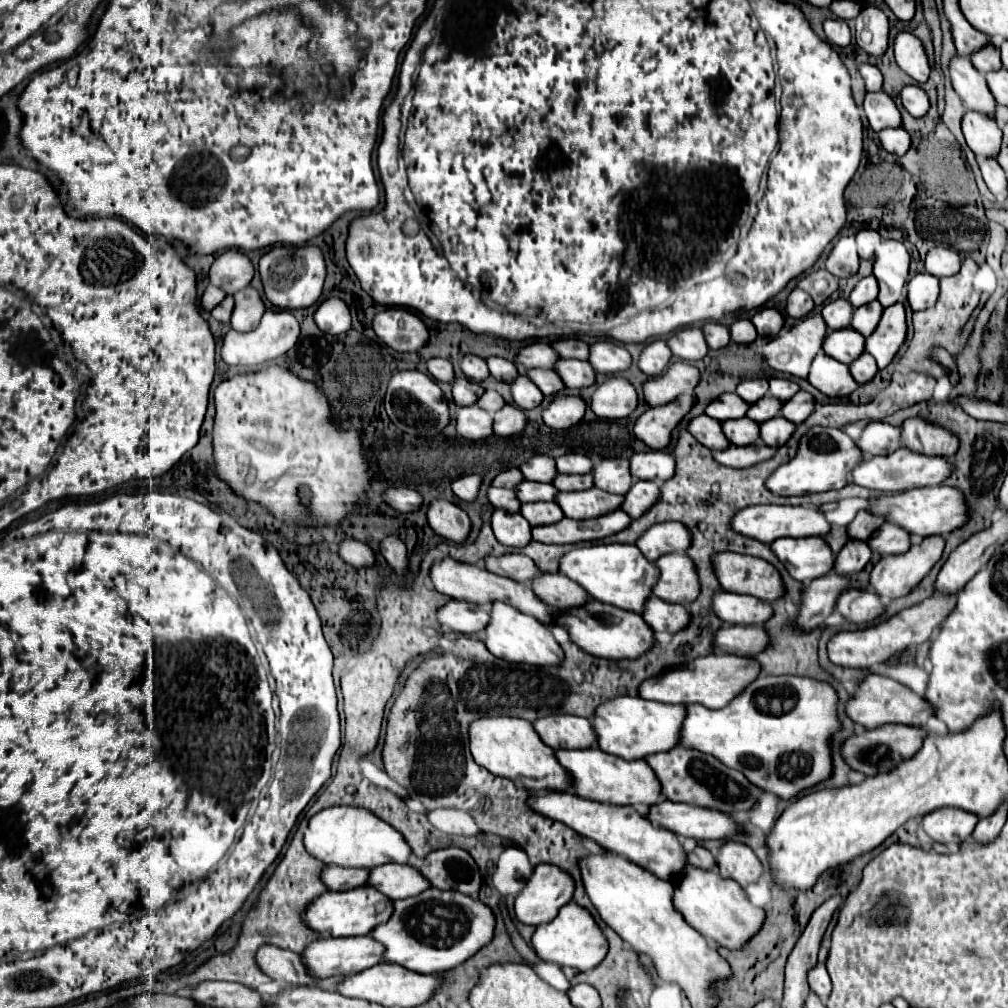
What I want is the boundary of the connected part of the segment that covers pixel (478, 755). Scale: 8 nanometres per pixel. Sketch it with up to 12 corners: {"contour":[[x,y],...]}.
{"contour":[[469,725],[477,765],[529,791],[567,791],[569,777],[533,725]]}

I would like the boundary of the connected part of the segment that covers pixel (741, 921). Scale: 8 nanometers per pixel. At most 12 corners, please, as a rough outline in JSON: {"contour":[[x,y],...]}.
{"contour":[[685,863],[673,905],[705,939],[739,949],[763,923],[739,883]]}

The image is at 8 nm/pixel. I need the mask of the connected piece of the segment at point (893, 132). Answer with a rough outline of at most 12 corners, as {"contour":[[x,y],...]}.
{"contour":[[903,127],[883,129],[885,151],[905,155],[911,137]]}

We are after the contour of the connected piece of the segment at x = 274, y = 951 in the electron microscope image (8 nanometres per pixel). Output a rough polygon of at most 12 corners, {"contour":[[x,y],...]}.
{"contour":[[261,945],[259,969],[287,985],[315,985],[301,957]]}

